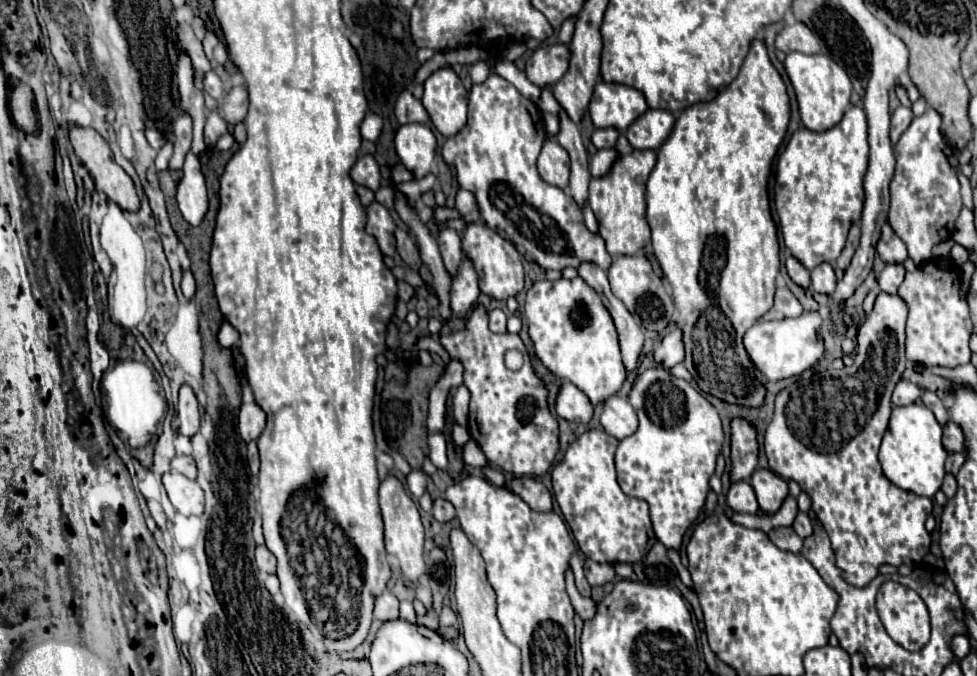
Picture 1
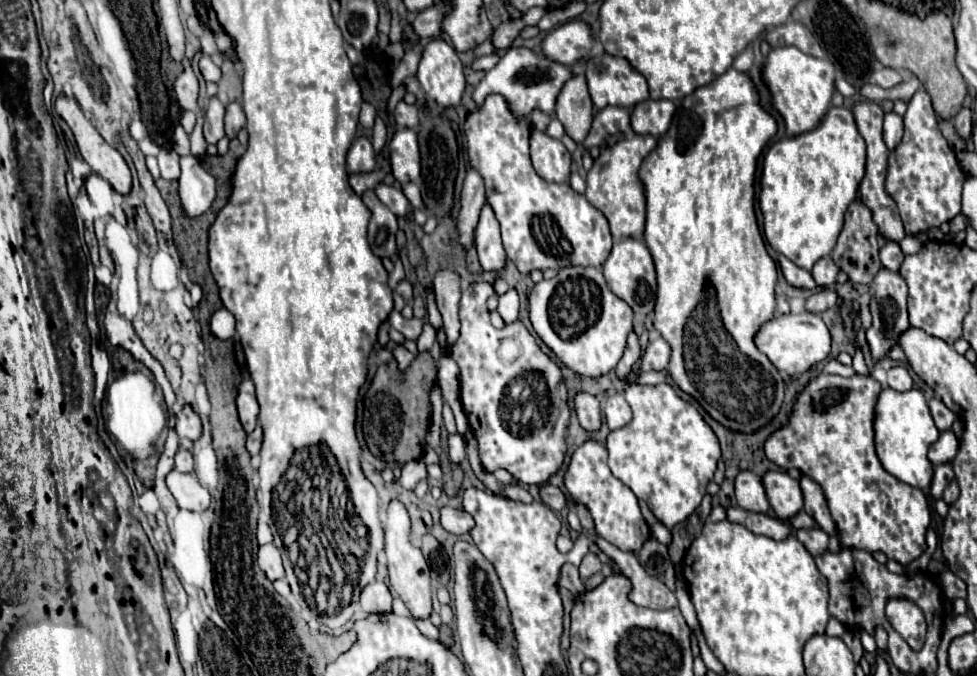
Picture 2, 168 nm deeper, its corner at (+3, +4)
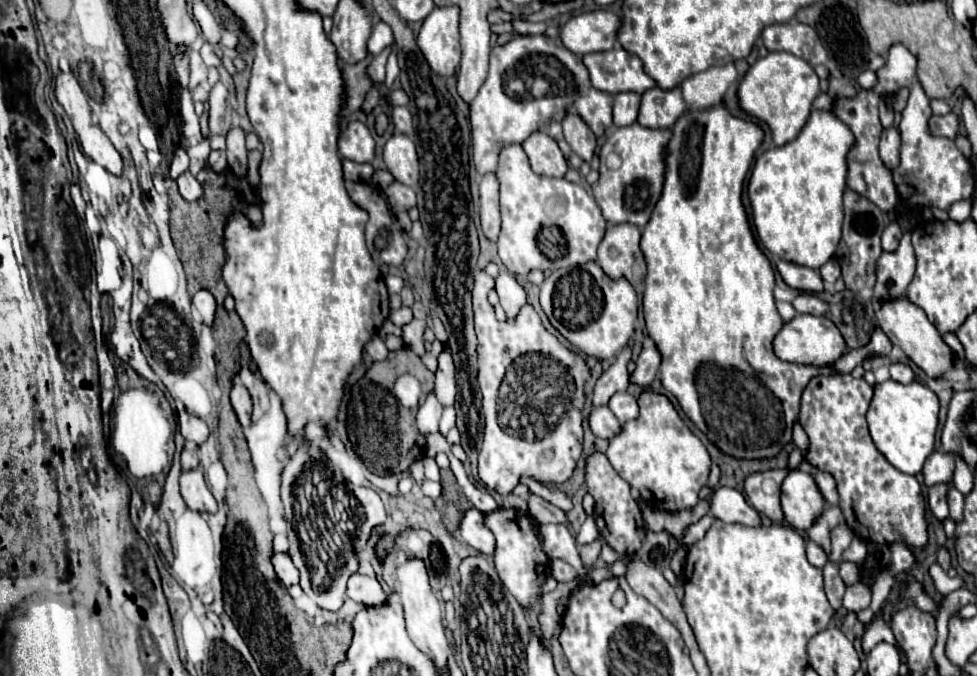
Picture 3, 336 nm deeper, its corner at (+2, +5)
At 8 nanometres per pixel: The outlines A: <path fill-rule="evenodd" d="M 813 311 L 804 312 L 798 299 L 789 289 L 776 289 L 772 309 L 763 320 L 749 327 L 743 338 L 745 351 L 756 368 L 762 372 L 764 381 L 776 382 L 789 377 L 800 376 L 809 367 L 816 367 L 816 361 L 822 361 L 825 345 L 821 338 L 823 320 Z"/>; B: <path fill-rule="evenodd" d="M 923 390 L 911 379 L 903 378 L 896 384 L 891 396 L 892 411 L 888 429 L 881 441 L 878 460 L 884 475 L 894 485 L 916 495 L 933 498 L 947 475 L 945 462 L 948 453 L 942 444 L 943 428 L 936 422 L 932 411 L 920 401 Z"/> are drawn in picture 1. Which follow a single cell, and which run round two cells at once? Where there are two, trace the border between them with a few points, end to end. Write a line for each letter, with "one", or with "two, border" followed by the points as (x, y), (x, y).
A: two, border (803, 311), (795, 317), (764, 319)
B: two, border (919, 401), (914, 401), (910, 404), (892, 405)

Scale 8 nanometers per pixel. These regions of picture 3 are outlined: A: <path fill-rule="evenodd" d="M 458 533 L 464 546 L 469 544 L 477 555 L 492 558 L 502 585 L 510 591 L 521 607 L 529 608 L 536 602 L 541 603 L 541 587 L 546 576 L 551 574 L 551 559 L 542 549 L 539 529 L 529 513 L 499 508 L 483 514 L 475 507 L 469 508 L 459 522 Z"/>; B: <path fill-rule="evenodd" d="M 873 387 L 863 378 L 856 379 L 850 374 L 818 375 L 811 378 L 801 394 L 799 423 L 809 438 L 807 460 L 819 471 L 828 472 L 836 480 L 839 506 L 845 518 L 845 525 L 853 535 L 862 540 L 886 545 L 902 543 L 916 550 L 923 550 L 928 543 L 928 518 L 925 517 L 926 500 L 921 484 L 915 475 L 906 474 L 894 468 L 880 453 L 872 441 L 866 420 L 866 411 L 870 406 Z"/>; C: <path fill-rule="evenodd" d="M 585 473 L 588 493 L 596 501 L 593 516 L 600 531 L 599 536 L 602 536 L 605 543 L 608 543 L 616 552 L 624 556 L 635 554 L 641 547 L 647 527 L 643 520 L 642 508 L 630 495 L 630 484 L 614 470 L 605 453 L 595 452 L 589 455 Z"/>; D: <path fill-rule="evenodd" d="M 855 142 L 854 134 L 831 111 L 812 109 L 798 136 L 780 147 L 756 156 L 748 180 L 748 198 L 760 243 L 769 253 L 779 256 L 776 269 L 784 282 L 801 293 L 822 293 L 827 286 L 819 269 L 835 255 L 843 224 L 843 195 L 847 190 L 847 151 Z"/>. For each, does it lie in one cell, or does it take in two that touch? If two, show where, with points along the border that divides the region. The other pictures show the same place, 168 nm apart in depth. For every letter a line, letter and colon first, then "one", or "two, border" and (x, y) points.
A: two, border (485, 514), (484, 523), (495, 539), (492, 557)
B: one
C: one
D: two, border (780, 259), (783, 258), (818, 271)

